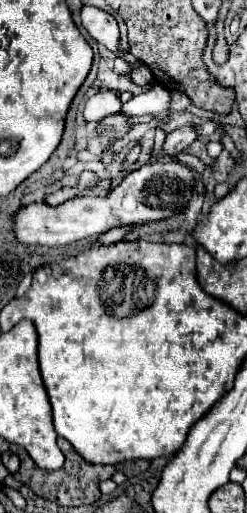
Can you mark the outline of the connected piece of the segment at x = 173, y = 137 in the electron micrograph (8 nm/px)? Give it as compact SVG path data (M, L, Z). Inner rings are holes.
M184 126L184 128L178 128L174 132L170 132L166 136L166 142L164 142L164 156L170 158L170 156L176 156L178 152L182 152L184 148L188 148L194 140L196 140L196 132L192 126Z

